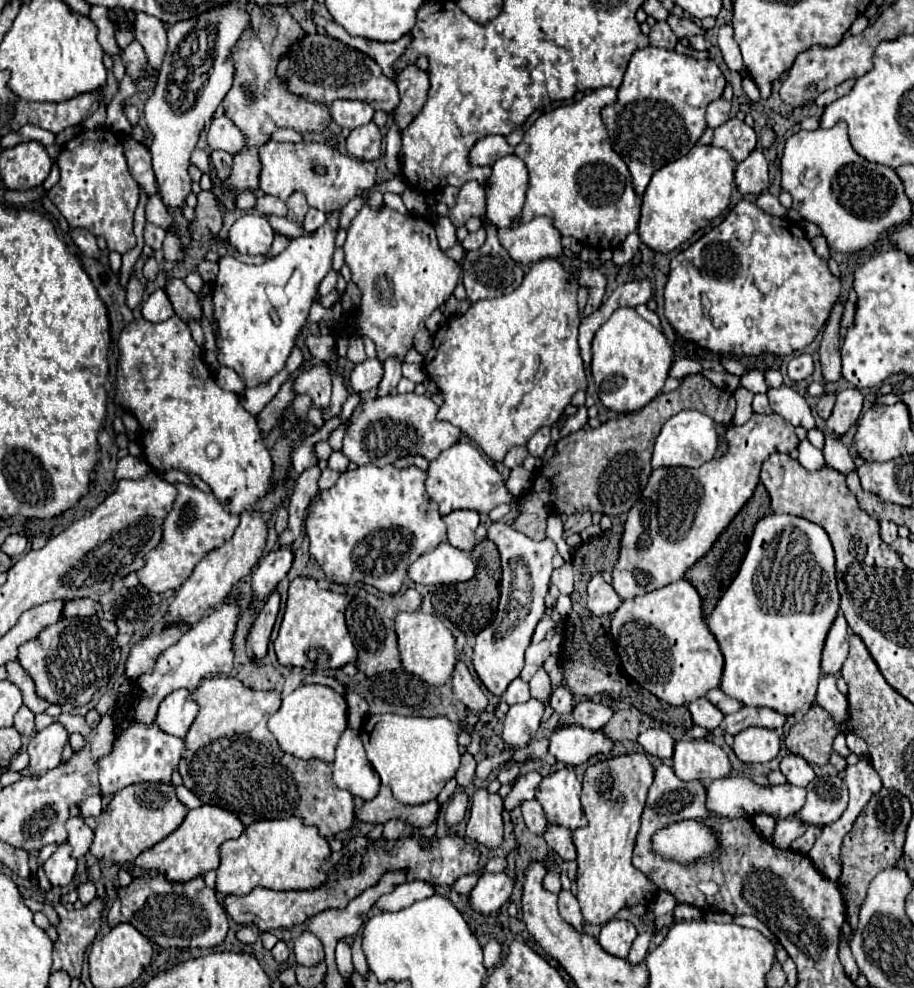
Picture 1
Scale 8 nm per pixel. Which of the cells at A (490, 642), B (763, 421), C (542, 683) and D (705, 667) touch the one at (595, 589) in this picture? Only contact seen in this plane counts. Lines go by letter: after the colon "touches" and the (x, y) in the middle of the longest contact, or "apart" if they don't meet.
A: apart
B: touches (616, 592)
C: apart
D: touches (616, 609)

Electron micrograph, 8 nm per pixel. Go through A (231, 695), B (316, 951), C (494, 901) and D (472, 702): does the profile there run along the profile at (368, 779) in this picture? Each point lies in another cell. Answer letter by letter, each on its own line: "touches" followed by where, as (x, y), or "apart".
A: touches (337, 784)
B: apart
C: apart
D: apart

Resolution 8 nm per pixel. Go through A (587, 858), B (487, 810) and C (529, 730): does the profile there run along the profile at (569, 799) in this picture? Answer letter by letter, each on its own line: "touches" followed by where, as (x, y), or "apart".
A: touches (583, 809)
B: apart
C: apart

